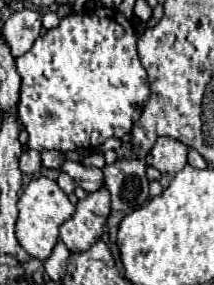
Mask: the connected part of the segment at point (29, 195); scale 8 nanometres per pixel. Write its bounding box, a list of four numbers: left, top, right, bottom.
[16,176,74,260]

